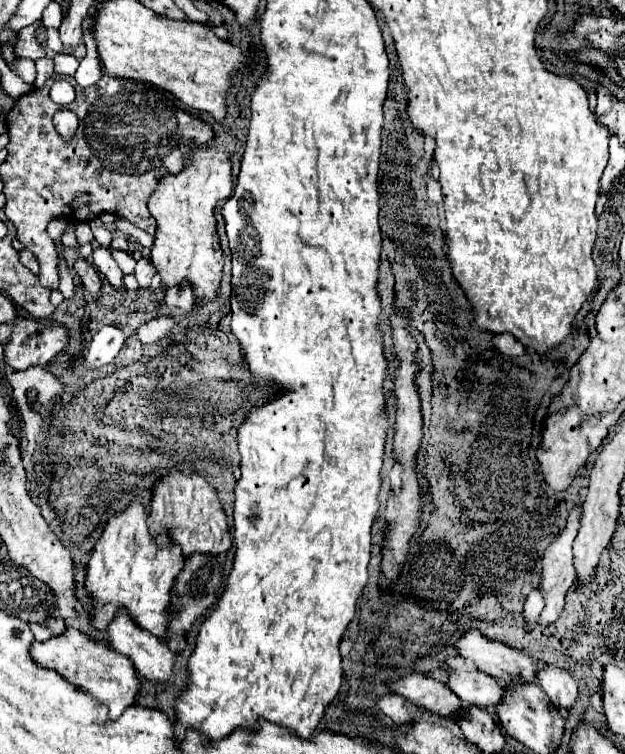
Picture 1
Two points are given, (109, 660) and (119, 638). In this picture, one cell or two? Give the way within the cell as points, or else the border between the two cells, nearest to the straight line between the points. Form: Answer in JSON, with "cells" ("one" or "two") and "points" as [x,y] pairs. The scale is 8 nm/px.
{"cells":"two","points":[[106,641],[111,646],[111,649],[114,649],[115,651],[118,651],[119,653],[125,655],[125,657],[131,659],[136,671]]}

